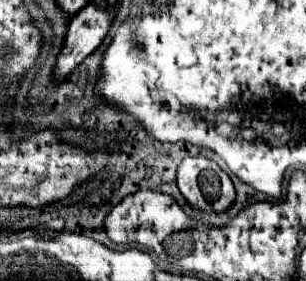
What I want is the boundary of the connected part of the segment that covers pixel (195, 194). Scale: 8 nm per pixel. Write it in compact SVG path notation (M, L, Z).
M196 155L186 157L176 173L184 199L204 211L226 211L234 203L234 185L216 161Z

